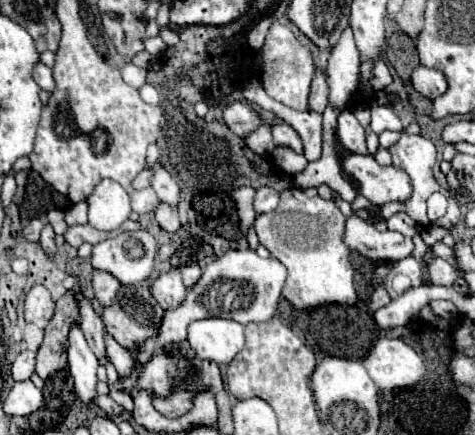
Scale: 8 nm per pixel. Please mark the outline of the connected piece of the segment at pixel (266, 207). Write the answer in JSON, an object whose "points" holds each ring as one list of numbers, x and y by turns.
{"points":[[263,186,257,190,257,196,255,196,255,210,257,214,263,214,263,212,271,212,273,208,277,208,279,204,279,192,269,188,269,186]]}

